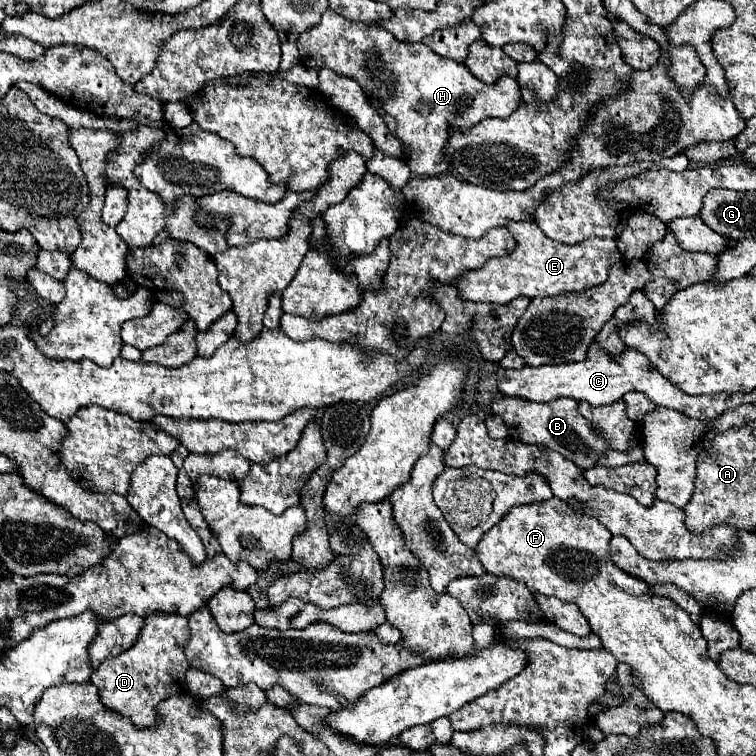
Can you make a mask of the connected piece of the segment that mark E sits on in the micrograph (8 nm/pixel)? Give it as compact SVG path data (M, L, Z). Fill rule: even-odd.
M508 221L506 229L516 241L516 249L508 257L492 257L480 269L462 271L454 287L466 301L510 303L516 297L552 297L568 291L584 291L606 281L608 267L622 259L614 239L590 237L576 245L564 245L548 239L534 221Z

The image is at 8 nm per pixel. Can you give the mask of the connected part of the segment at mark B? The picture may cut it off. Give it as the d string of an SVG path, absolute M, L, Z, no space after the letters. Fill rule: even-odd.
M500 395L498 399L492 401L490 411L504 419L504 423L508 425L508 431L514 439L518 439L522 443L546 445L548 449L556 449L560 455L574 461L582 469L594 467L596 459L608 451L606 441L602 441L594 435L594 431L588 427L588 421L580 415L578 403L572 401L572 397L560 397L560 401L548 403L548 405L544 405L544 403L536 405L534 401L520 401L518 397Z

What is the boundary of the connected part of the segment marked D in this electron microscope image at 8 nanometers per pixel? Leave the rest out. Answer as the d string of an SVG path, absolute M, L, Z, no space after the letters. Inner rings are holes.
M150 613L144 617L144 627L138 641L122 655L108 657L90 677L100 691L102 703L112 711L130 717L136 727L154 725L158 719L156 705L160 701L170 695L188 693L186 671L190 665L184 655L184 643L188 635L188 619L178 613Z

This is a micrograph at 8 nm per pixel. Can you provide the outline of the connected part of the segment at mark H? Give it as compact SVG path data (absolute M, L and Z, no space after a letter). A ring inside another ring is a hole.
M328 9L322 15L322 21L318 25L314 25L308 31L300 33L300 37L296 41L296 47L300 51L300 63L304 67L310 67L310 69L324 69L324 67L328 67L330 71L334 71L338 75L354 77L354 81L358 81L360 87L368 95L372 95L374 99L382 101L384 111L390 113L396 119L396 137L404 145L406 159L408 159L406 165L416 175L440 175L440 173L450 169L452 163L444 155L444 149L446 149L448 139L450 139L450 129L468 131L468 129L472 129L474 125L478 125L480 121L484 121L488 117L506 119L520 105L520 85L516 85L516 81L512 77L502 77L498 83L486 85L486 83L478 81L468 71L466 65L460 65L456 61L438 57L424 43L404 43L404 41L398 41L384 27L364 25L364 23L358 23L358 21L348 21L346 17L340 17L338 13L332 13L332 9ZM368 53L376 55L378 61L384 65L384 69L392 75L392 85L386 85L384 81L376 81L374 71L370 71L370 65L368 65Z

